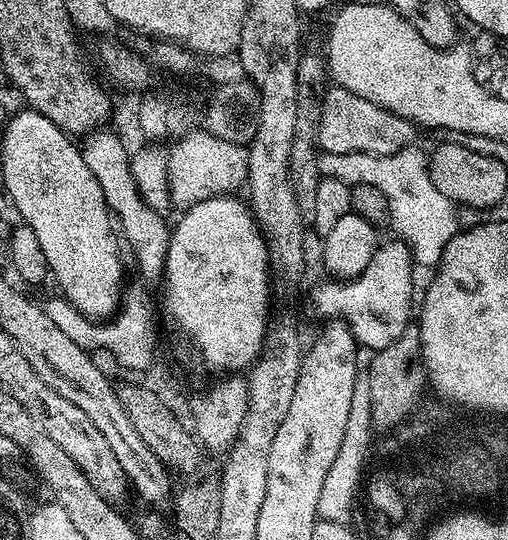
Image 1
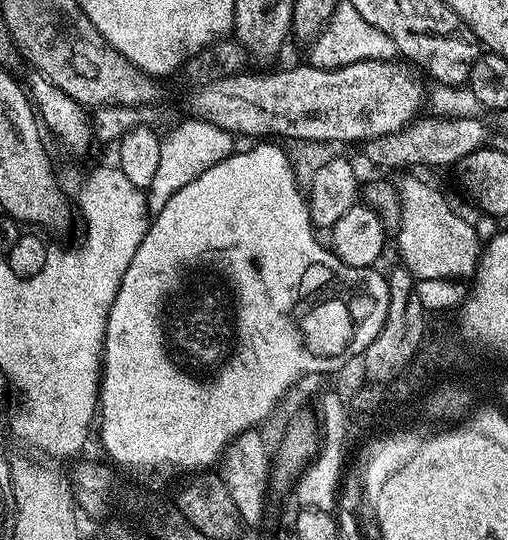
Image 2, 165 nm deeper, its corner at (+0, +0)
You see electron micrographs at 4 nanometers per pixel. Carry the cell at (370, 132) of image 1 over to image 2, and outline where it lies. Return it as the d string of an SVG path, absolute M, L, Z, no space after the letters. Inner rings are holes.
M439 114L431 115L413 121L401 132L374 138L370 142L373 162L380 168L451 169L462 158L474 154L489 143L488 128L476 116L445 118Z

